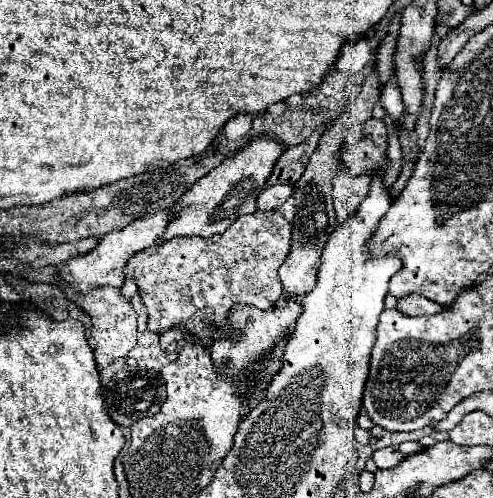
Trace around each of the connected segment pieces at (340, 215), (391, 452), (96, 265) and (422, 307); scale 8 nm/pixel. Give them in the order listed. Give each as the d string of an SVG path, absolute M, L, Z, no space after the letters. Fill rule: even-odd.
M347 169L341 171L339 177L333 179L333 203L337 213L337 225L343 225L347 217L355 215L359 209L359 201L369 193L371 177L345 177Z
M387 447L387 449L379 449L373 453L373 461L377 463L377 467L395 467L403 461L403 453L399 453L397 447Z
M163 209L155 215L133 221L129 227L125 227L121 231L111 231L99 241L99 245L93 251L89 251L85 255L79 255L79 257L71 257L69 261L65 261L65 265L61 265L57 269L57 277L63 283L71 285L77 293L87 293L89 289L95 289L95 287L101 287L101 285L121 287L123 281L125 281L123 279L123 269L127 265L127 259L133 257L135 253L155 245L155 239L163 235L167 223L169 223L169 209Z
M415 293L409 295L409 297L405 297L405 299L401 299L401 301L397 301L397 309L399 309L401 313L409 315L409 317L419 317L419 315L425 315L425 313L435 315L435 313L441 313L441 311L443 311L439 305L431 303L431 301L425 299L425 297L419 297L419 295L415 295Z

